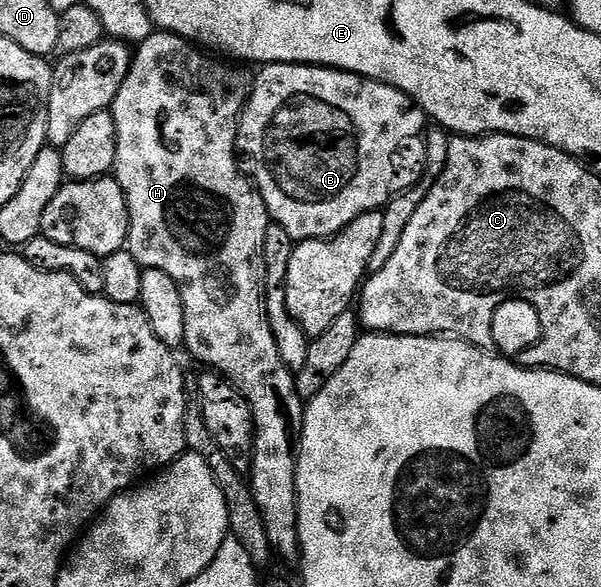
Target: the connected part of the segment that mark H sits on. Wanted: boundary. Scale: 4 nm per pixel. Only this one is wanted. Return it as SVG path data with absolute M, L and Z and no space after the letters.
M159 30L155 32L148 39L143 42L138 43L137 49L134 51L132 60L131 60L131 72L127 75L127 78L121 84L121 88L117 92L117 96L113 100L111 105L111 115L113 120L117 124L117 160L115 161L115 169L113 171L113 177L116 182L121 184L121 188L125 192L127 197L127 207L129 208L129 220L131 221L131 227L127 233L127 245L126 249L130 250L134 258L142 264L143 267L149 270L160 270L165 272L165 276L173 276L173 280L177 285L179 285L179 291L181 292L181 300L185 304L185 350L186 353L191 353L193 357L196 358L199 362L204 362L204 367L210 368L212 371L218 372L223 375L227 381L234 384L241 393L247 397L247 403L251 406L251 411L255 417L255 458L251 461L251 472L249 475L249 485L253 496L257 500L257 508L261 512L261 520L265 520L265 532L269 535L269 540L271 541L271 549L276 555L279 554L284 558L285 561L291 562L291 564L298 563L299 561L299 501L297 500L297 451L299 449L299 434L303 431L303 411L305 409L304 399L297 396L297 388L295 387L295 375L291 373L290 370L286 370L283 367L283 361L281 356L277 352L277 344L273 340L273 332L269 328L267 323L267 307L265 305L265 271L263 268L263 241L265 240L265 232L267 231L269 225L269 215L265 204L263 203L263 197L259 195L259 191L255 189L252 179L248 177L246 173L243 174L239 171L239 166L241 167L240 159L237 157L237 147L239 145L239 118L243 115L243 107L246 106L247 100L249 97L249 78L246 78L241 71L238 70L235 65L230 61L224 60L222 57L219 58L210 58L208 51L206 49L200 48L196 43L182 38L180 34L171 34L168 30Z

